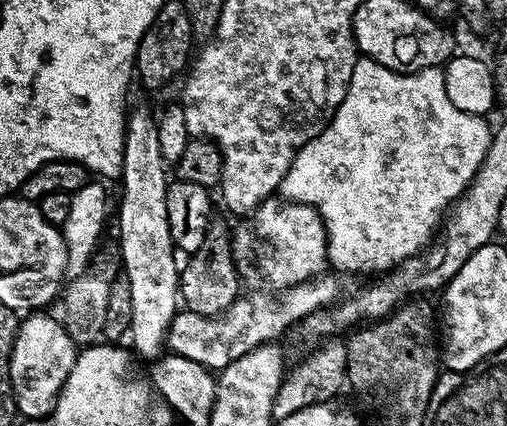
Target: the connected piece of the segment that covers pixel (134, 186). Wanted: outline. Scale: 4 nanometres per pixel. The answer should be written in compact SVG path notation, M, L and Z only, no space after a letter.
M132 105L127 116L121 185L123 195L119 198L118 253L121 255L122 273L129 280L129 292L133 292L129 342L132 342L130 345L136 355L144 354L147 360L151 360L160 353L159 349L164 349L167 329L171 327L181 306L181 266L175 263L177 251L171 241L167 219L169 170L161 152L156 115L151 115L147 106Z

